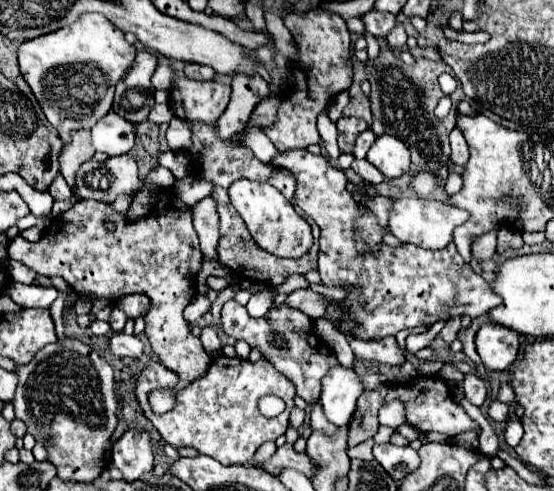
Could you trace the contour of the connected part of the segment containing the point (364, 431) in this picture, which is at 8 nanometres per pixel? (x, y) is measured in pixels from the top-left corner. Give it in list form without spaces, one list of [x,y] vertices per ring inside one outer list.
[[[377,385],[373,391],[365,391],[357,403],[355,415],[351,417],[351,447],[371,439],[379,429],[377,411],[383,407],[387,395],[387,385]]]

